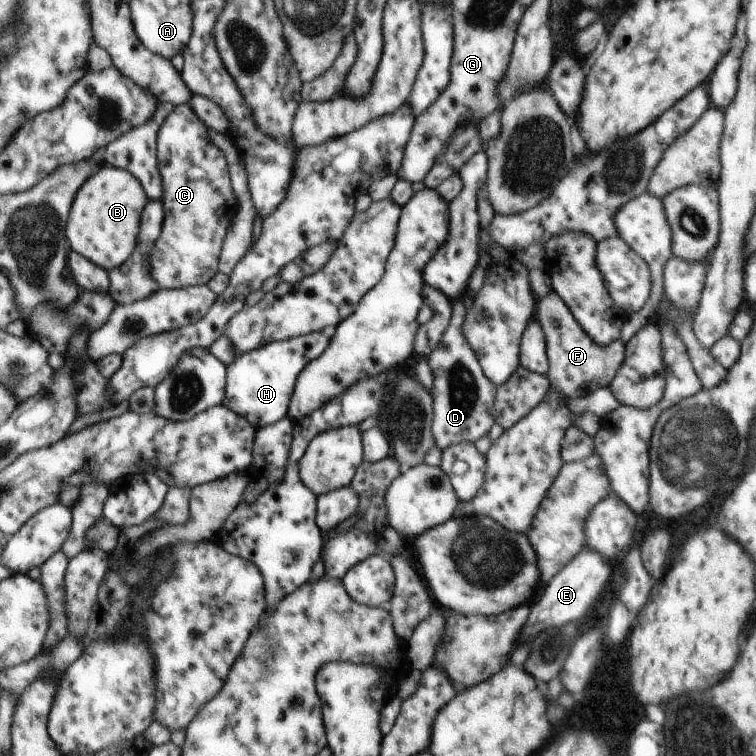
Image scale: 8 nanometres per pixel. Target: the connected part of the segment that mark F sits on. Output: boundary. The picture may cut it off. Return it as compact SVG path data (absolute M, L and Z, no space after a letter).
M554 291L548 296L538 299L534 319L540 322L546 340L546 354L548 356L549 384L560 390L566 398L582 398L598 388L608 387L625 357L625 346L622 338L614 340L608 346L596 344L576 322L572 312L559 294Z

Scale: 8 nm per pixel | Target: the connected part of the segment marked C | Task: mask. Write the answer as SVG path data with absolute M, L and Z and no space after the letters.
M188 104L175 105L166 122L158 132L158 170L162 178L162 204L164 220L162 230L154 250L150 255L150 269L154 282L160 289L177 289L198 286L207 282L219 271L222 245L234 216L238 210L238 200L232 190L228 162L222 149L218 148L208 134L210 128L194 114Z

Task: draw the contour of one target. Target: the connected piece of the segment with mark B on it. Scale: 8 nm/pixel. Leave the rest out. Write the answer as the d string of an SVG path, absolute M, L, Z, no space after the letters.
M104 163L82 184L72 202L65 228L68 244L96 266L107 271L116 269L128 260L138 244L140 218L148 201L138 178Z

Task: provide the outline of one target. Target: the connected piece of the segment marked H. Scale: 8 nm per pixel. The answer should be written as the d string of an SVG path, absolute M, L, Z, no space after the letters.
M322 330L322 332L312 332L312 334L300 336L300 338L289 338L280 342L274 341L239 356L234 362L227 365L227 383L222 406L240 414L246 422L251 422L256 428L265 427L282 420L288 414L290 399L298 375L304 370L306 364L312 362L314 358L318 358L328 348L330 338L332 338L332 332Z

